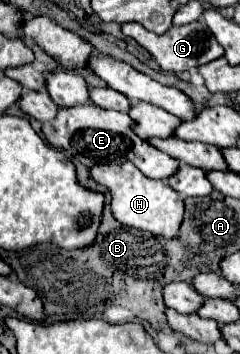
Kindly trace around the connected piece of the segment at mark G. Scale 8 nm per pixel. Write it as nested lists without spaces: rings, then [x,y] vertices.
[[[200,21],[182,25],[182,27],[170,27],[162,35],[156,35],[156,33],[144,29],[140,23],[124,23],[122,25],[122,33],[132,37],[132,39],[136,39],[162,65],[164,71],[174,71],[174,73],[188,71],[188,69],[194,69],[198,65],[206,65],[208,61],[214,61],[214,59],[222,57],[220,45],[214,41],[214,37],[206,29],[206,25],[200,23]]]

